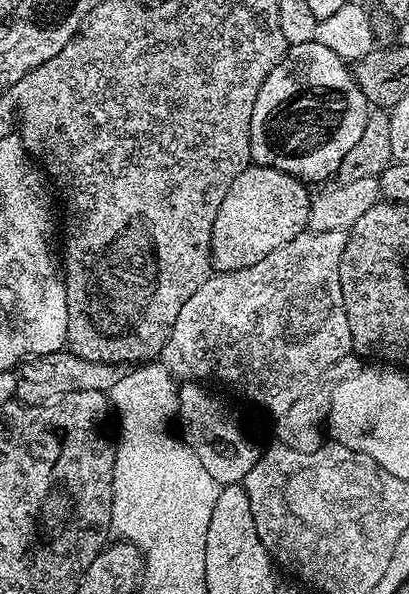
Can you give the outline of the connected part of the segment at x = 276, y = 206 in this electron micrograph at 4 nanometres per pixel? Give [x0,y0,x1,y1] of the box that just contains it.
[211,164,309,273]

